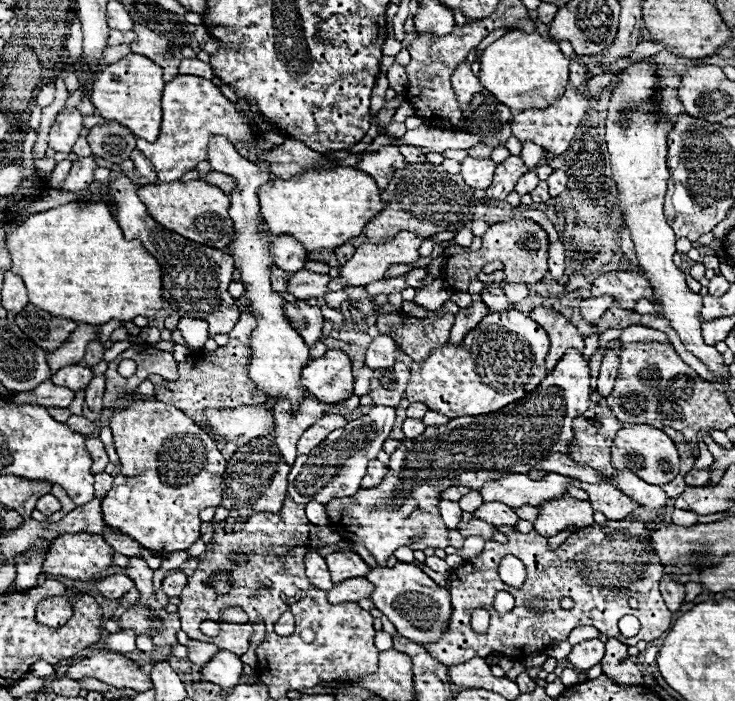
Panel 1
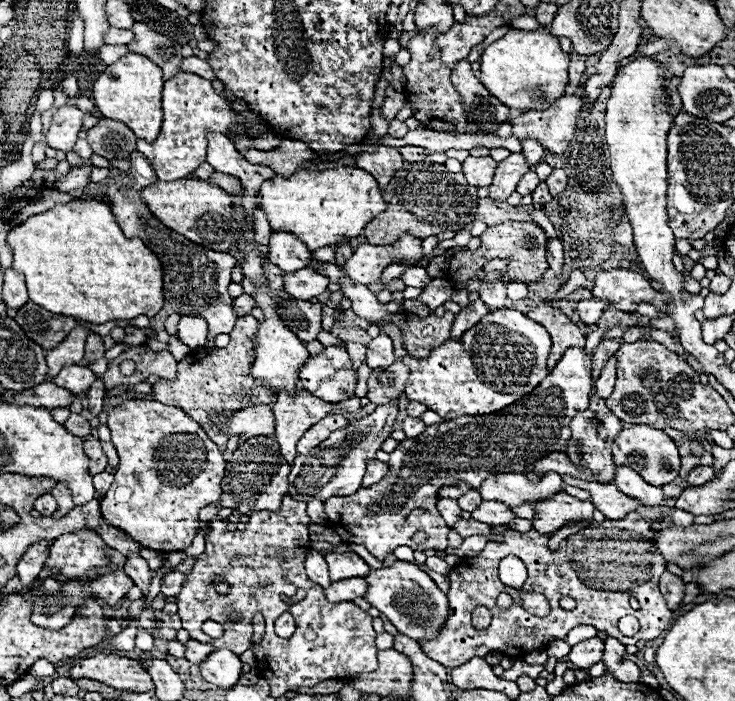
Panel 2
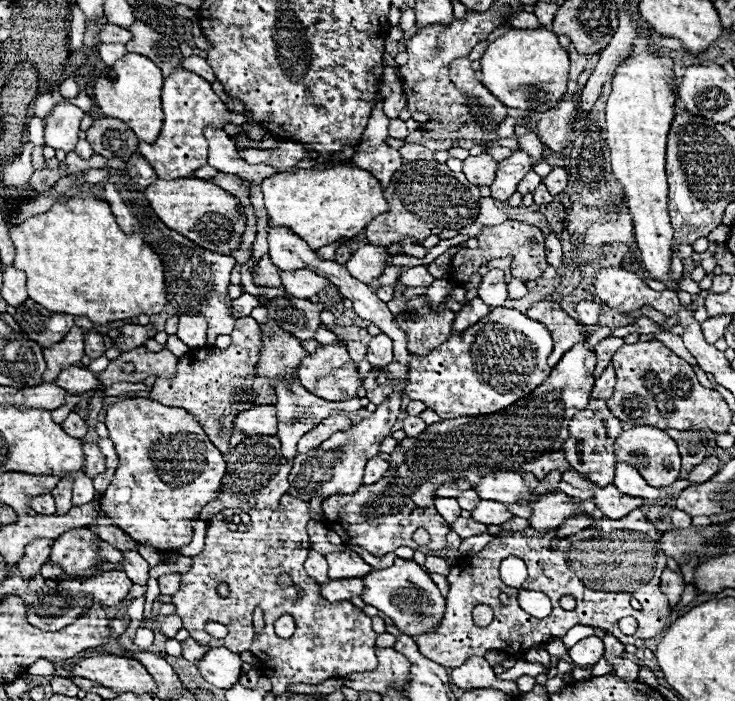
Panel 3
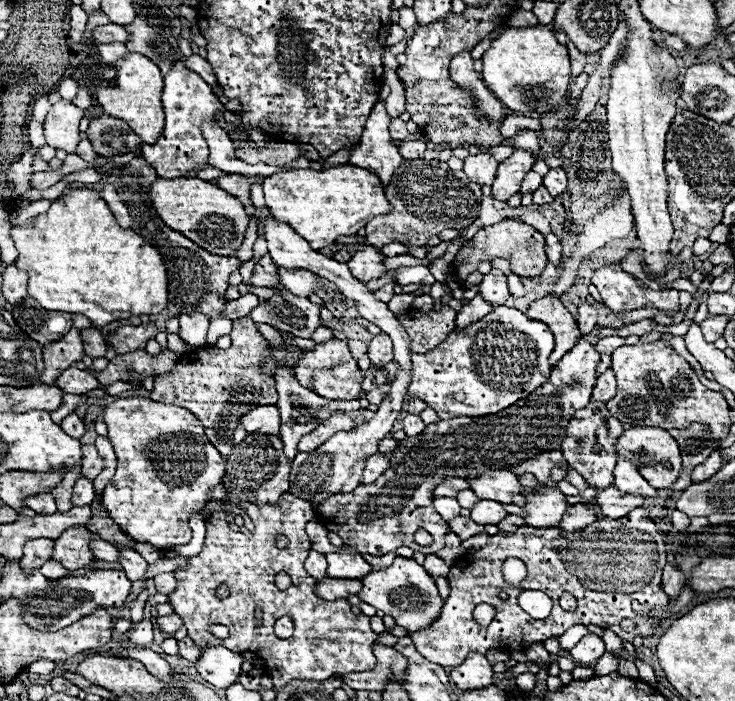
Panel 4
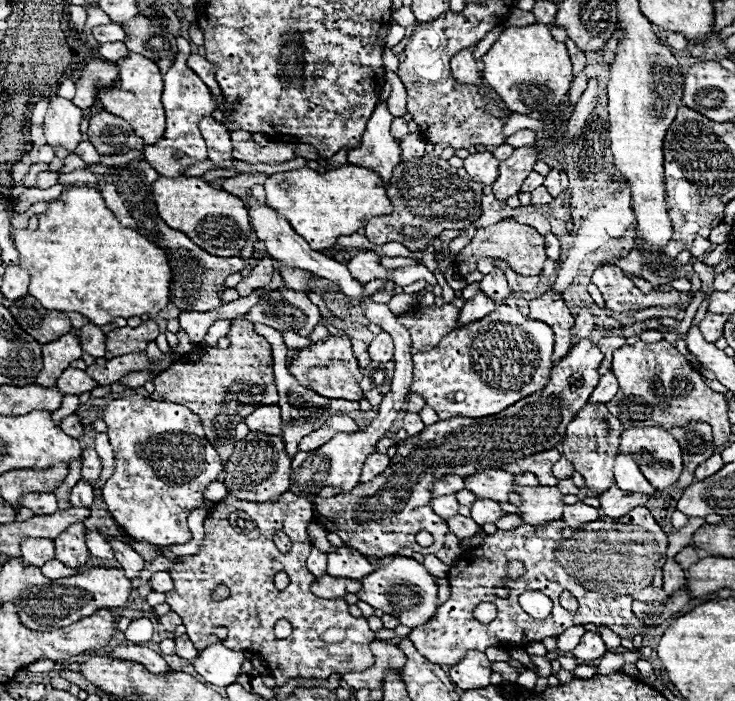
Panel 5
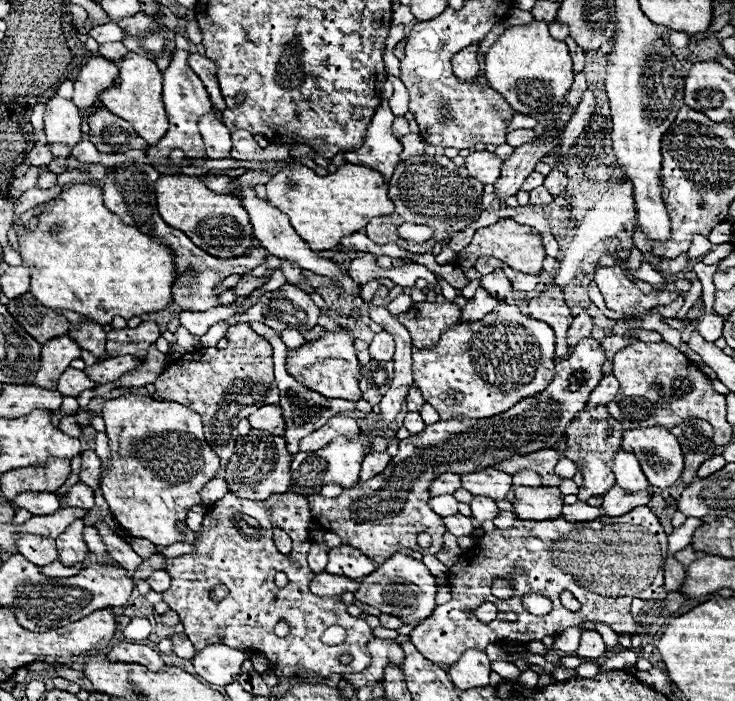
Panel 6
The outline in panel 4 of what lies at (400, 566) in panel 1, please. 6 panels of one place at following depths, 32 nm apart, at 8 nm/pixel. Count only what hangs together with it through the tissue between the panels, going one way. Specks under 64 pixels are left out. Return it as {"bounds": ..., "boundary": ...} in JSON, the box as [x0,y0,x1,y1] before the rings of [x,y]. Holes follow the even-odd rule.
{"bounds":[358,556,444,634],"boundary":[[[398,556],[392,562],[392,566],[370,572],[368,576],[364,576],[364,580],[362,580],[364,588],[358,596],[362,602],[366,602],[366,604],[374,606],[376,610],[382,610],[384,614],[392,616],[398,626],[406,628],[408,634],[412,634],[412,632],[424,630],[432,622],[436,622],[436,618],[440,616],[440,610],[444,606],[444,602],[438,594],[438,588],[430,582],[434,582],[432,576],[420,564],[416,564],[410,558]],[[422,586],[430,586],[430,588],[422,588]]]}

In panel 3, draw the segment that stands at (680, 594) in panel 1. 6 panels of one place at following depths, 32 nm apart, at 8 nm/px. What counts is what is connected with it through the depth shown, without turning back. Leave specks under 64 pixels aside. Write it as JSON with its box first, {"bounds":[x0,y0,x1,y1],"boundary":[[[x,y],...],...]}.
{"bounds":[660,568,686,608],"boundary":[[[668,568],[662,572],[662,576],[660,576],[660,588],[666,594],[670,608],[674,608],[680,602],[684,586],[686,586],[686,582],[684,582],[682,574],[676,574],[676,572],[668,570]]]}

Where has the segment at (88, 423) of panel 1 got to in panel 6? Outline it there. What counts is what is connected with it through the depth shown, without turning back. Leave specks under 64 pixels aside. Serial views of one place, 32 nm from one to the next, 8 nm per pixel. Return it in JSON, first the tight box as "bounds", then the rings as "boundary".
{"bounds":[60,416,82,438],"boundary":[[[64,416],[64,418],[60,420],[60,430],[62,430],[64,434],[68,434],[68,436],[74,436],[74,438],[78,438],[78,436],[82,434],[82,426],[76,422],[74,416]]]}

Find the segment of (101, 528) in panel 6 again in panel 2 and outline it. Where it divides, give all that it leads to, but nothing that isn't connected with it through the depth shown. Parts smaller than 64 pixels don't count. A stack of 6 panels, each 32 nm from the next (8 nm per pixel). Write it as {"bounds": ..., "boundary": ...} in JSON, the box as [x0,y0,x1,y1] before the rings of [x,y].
{"bounds":[124,556,152,600],"boundary":[[[128,556],[124,570],[134,580],[134,584],[142,588],[142,594],[144,594],[142,598],[146,600],[146,594],[150,590],[150,578],[152,578],[152,570],[148,568],[146,560],[140,560],[140,556]]]}

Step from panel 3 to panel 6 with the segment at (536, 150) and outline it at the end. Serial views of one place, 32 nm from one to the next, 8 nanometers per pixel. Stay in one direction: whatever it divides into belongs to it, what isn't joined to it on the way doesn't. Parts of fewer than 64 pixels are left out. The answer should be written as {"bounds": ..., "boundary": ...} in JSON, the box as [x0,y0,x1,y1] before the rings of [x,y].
{"bounds":[506,130,536,148],"boundary":[[[514,130],[514,132],[510,132],[506,138],[508,138],[506,144],[518,148],[518,146],[522,146],[522,144],[530,144],[530,142],[534,142],[536,134],[534,134],[534,130]]]}

